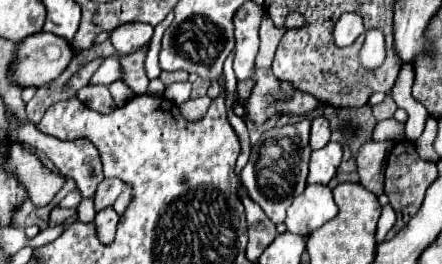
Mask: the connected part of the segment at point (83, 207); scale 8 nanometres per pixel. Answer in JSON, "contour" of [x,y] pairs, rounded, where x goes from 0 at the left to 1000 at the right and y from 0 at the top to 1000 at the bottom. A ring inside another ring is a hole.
{"contour":[[[201,746],[201,754],[188,754],[183,769],[179,769],[179,784],[174,784],[174,814],[179,814],[179,837],[210,837],[210,822],[215,822],[215,784],[210,784],[210,746]]]}

